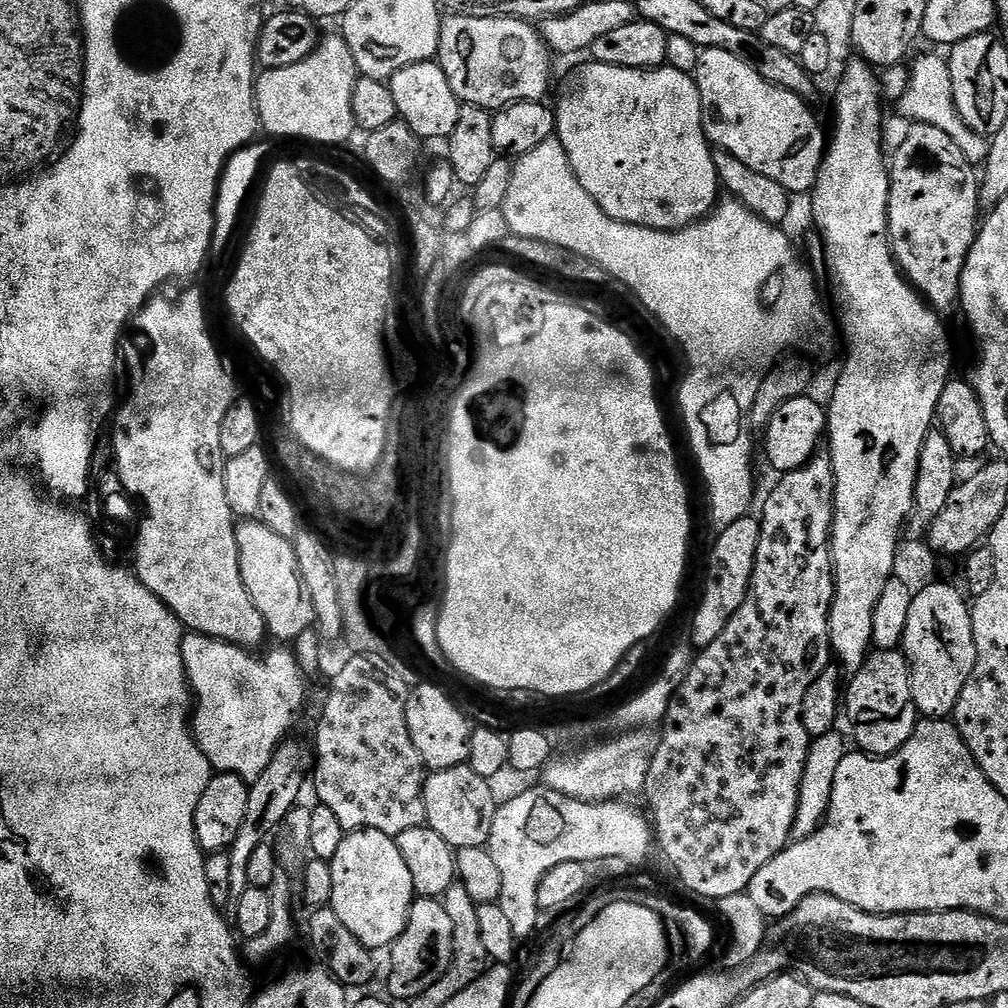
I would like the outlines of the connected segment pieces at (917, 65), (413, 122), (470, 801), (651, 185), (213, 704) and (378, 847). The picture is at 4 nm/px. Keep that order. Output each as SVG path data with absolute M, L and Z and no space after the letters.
M942 55L941 57L920 56L916 61L914 60L911 61L912 73L908 76L908 85L900 96L901 114L908 119L908 122L938 126L942 134L950 134L950 138L954 138L954 146L958 146L958 150L966 154L966 158L972 165L983 165L984 159L988 156L988 140L979 136L974 130L970 130L962 114L958 114L947 59Z
M439 63L406 66L392 75L392 79L387 81L387 86L390 94L394 94L397 117L408 124L410 130L414 130L414 134L420 137L421 141L443 141L452 133L454 125L458 123L461 102L454 90L450 90L450 82Z
M459 764L453 768L447 768L441 772L432 772L424 782L424 805L426 814L424 815L427 827L438 830L442 838L453 850L462 848L483 848L490 838L490 826L494 822L494 814L498 807L498 799L492 793L493 785L487 780L483 780L468 764Z
M588 62L585 68L569 74L554 111L555 139L562 142L566 158L570 158L570 166L586 194L610 218L653 228L655 232L675 232L703 220L716 207L716 191L719 193L722 185L716 177L713 149L704 135L696 81L689 73L667 66L645 70Z
M188 634L180 641L182 646L182 658L184 659L184 669L188 675L188 687L191 695L194 697L194 707L190 712L190 727L192 735L196 738L196 745L206 754L206 758L213 766L217 773L229 772L238 778L253 782L256 780L266 766L270 765L271 759L274 758L276 748L286 740L287 733L296 724L296 715L304 708L304 681L306 676L301 671L300 664L291 651L283 652L282 649L276 648L273 652L268 652L265 656L251 656L247 647L231 643L207 634Z
M364 830L363 832L348 832L342 846L338 846L338 854L330 861L334 874L334 894L331 908L338 918L342 918L342 926L358 938L368 948L387 949L395 944L397 938L406 930L408 915L414 901L417 899L414 890L414 878L410 878L410 870L402 858L402 850L398 850L395 839L378 830Z

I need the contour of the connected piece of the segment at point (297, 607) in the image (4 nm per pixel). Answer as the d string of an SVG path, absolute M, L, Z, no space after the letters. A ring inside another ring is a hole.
M244 522L236 529L242 582L264 619L264 627L280 640L295 642L304 631L314 624L311 599L306 598L306 589L300 574L300 557L293 541L286 536L274 534L259 522Z

